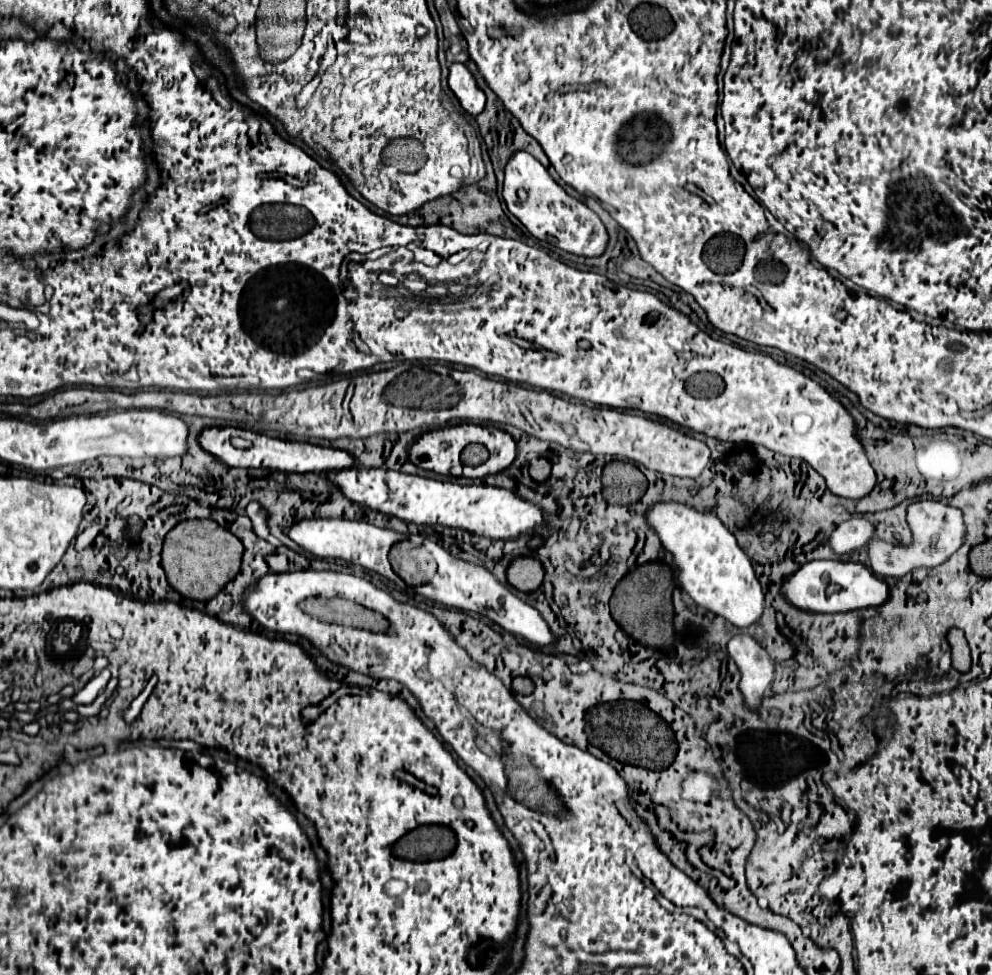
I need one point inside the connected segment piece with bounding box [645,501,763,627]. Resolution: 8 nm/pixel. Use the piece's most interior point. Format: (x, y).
(711, 567)

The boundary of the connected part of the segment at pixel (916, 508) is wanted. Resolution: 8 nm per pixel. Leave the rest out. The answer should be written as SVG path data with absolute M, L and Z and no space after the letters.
M915 501L907 507L907 523L913 535L909 545L891 545L885 541L869 541L871 569L877 577L903 577L917 567L939 567L965 543L965 521L957 507L941 501Z

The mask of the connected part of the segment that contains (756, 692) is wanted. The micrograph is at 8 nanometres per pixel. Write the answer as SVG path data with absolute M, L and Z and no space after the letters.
M735 635L729 641L727 651L741 671L739 687L745 707L753 713L759 713L765 691L773 679L773 663L769 653L749 635Z

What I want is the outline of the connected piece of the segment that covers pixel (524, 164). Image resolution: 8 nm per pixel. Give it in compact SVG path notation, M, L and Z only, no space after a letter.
M515 151L509 157L505 165L503 199L507 203L507 209L527 227L533 237L549 241L567 253L597 257L607 247L609 237L601 219L585 203L567 195L565 189L553 181L547 169L527 151Z

